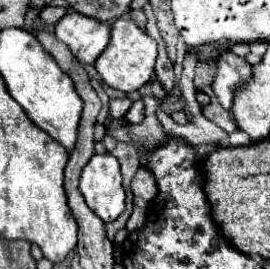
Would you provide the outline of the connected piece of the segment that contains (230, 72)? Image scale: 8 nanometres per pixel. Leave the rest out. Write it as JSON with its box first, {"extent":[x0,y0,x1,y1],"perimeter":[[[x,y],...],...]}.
{"extent":[212,51,252,109],"perimeter":[[[228,51],[218,59],[216,67],[218,73],[212,83],[212,89],[220,105],[224,109],[230,109],[234,103],[234,91],[238,91],[238,87],[246,85],[252,79],[252,65],[244,57],[238,57]]]}

